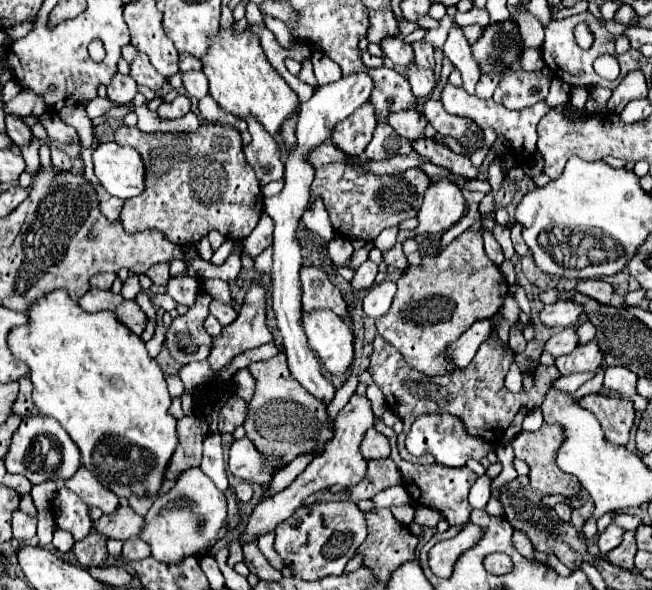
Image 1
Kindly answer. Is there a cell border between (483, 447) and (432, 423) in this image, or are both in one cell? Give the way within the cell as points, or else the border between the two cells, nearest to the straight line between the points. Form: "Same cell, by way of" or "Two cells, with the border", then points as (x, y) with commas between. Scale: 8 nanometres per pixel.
Same cell, by way of (437, 448)

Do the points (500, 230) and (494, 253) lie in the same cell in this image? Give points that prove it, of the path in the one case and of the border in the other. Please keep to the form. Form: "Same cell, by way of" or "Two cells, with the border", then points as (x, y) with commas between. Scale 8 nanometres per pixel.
Two cells, with the border (492, 231), (493, 236), (495, 236), (495, 240), (497, 240), (497, 242), (501, 244), (501, 248), (503, 248), (503, 252), (505, 254), (506, 259)

